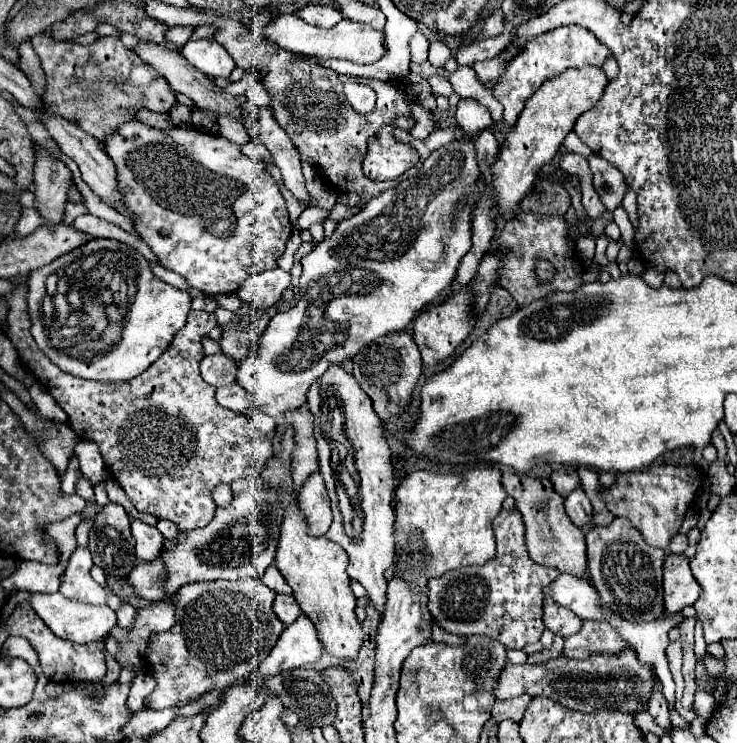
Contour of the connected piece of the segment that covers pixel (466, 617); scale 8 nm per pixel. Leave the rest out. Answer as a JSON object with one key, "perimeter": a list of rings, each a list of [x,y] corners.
{"perimeter":[[[502,509],[498,517],[494,519],[494,535],[496,535],[496,555],[484,563],[482,567],[460,567],[454,571],[448,571],[440,577],[434,577],[428,581],[428,609],[432,613],[432,619],[438,627],[442,627],[448,633],[456,633],[460,637],[470,635],[486,635],[500,641],[506,649],[522,649],[528,643],[540,641],[544,633],[542,623],[542,607],[544,597],[542,589],[548,587],[556,577],[556,569],[548,569],[544,565],[536,565],[528,553],[526,553],[526,541],[524,541],[524,523],[520,519],[518,511],[506,511]]]}

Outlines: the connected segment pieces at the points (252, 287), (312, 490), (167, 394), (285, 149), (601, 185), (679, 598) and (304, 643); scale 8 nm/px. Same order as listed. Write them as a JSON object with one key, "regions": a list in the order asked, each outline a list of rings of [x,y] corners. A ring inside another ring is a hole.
{"regions":[[[[264,271],[248,277],[236,295],[244,303],[258,309],[268,309],[280,301],[284,289],[290,285],[290,279],[292,277],[286,271]]],[[[314,473],[310,481],[306,481],[298,499],[300,499],[298,507],[304,513],[308,523],[308,535],[322,537],[332,523],[332,509],[330,509],[328,493],[324,489],[324,479],[320,477],[320,473]]],[[[28,275],[12,277],[8,279],[14,289],[12,293],[4,295],[4,301],[8,305],[6,315],[6,333],[14,347],[20,353],[22,363],[34,373],[36,381],[54,397],[54,401],[68,413],[68,425],[70,429],[86,441],[94,441],[100,447],[100,455],[104,459],[106,469],[110,475],[122,485],[122,489],[128,493],[130,501],[134,501],[136,509],[150,513],[158,519],[170,519],[178,525],[180,531],[190,531],[204,527],[212,521],[216,503],[212,499],[212,489],[220,483],[232,483],[236,479],[244,477],[258,477],[268,457],[272,455],[272,443],[266,435],[262,435],[254,421],[244,415],[236,415],[224,407],[220,407],[214,399],[214,387],[208,385],[200,377],[200,361],[204,359],[202,341],[210,337],[210,331],[218,327],[216,315],[206,311],[194,311],[194,315],[188,317],[188,323],[180,333],[176,333],[174,341],[168,345],[168,349],[158,357],[146,371],[142,371],[138,377],[128,381],[86,381],[80,377],[74,377],[70,373],[60,371],[36,345],[32,333],[30,333],[30,315],[26,305],[26,281]]],[[[262,109],[262,111],[250,113],[250,121],[246,129],[250,135],[260,137],[260,141],[264,141],[264,145],[272,153],[274,165],[282,171],[286,189],[292,191],[292,195],[298,199],[298,203],[304,209],[312,207],[312,197],[306,189],[302,167],[300,167],[300,155],[296,147],[292,145],[290,137],[286,135],[286,131],[276,123],[272,111]]],[[[590,155],[588,163],[594,173],[594,189],[600,195],[600,201],[606,205],[608,211],[614,211],[622,203],[628,189],[624,175],[600,155]]],[[[668,555],[664,563],[664,607],[666,613],[678,613],[680,609],[694,605],[702,587],[690,571],[690,559],[686,555]]],[[[300,615],[296,623],[288,625],[282,631],[274,649],[268,653],[264,661],[260,661],[252,675],[238,679],[234,685],[250,685],[252,691],[258,691],[264,687],[266,679],[280,675],[282,671],[310,667],[312,663],[320,661],[320,657],[322,645],[316,637],[316,629],[312,629],[312,621]]]]}

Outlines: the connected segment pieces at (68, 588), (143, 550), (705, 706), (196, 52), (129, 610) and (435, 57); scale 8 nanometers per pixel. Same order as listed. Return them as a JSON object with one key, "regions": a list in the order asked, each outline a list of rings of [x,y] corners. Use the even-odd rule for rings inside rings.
{"regions":[[[[76,547],[68,561],[60,593],[68,599],[76,599],[88,605],[104,605],[106,591],[90,577],[90,567],[92,567],[90,551],[86,547]]],[[[132,519],[132,535],[136,539],[138,561],[154,561],[160,555],[164,547],[164,535],[156,527]]],[[[696,689],[696,701],[694,701],[694,713],[706,721],[710,715],[712,715],[712,709],[714,709],[714,697],[708,695],[708,691],[702,691],[702,689]]],[[[190,39],[182,47],[182,55],[192,67],[208,77],[228,77],[236,67],[234,59],[216,39]]],[[[122,603],[122,605],[118,607],[116,615],[118,615],[118,627],[124,627],[124,629],[128,629],[128,627],[132,625],[132,621],[134,621],[136,609],[134,609],[130,603]]],[[[436,39],[436,41],[432,41],[430,43],[430,51],[428,51],[428,63],[432,65],[432,67],[440,67],[440,69],[444,69],[444,65],[446,65],[446,61],[450,59],[450,49],[440,41],[440,39]]]]}

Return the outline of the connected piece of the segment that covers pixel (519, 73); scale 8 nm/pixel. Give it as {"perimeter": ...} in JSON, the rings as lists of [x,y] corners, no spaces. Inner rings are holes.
{"perimeter":[[[570,25],[570,27],[558,27],[554,31],[542,33],[538,37],[534,37],[532,41],[526,43],[524,51],[514,57],[508,63],[506,75],[500,77],[500,81],[496,83],[496,87],[492,89],[494,97],[502,103],[504,107],[504,123],[508,127],[512,127],[518,119],[518,115],[524,109],[526,99],[546,81],[552,79],[560,73],[564,73],[570,67],[586,67],[586,65],[596,65],[602,67],[606,57],[610,55],[608,47],[604,47],[592,33],[588,33],[588,29],[582,29],[578,25]]]}

